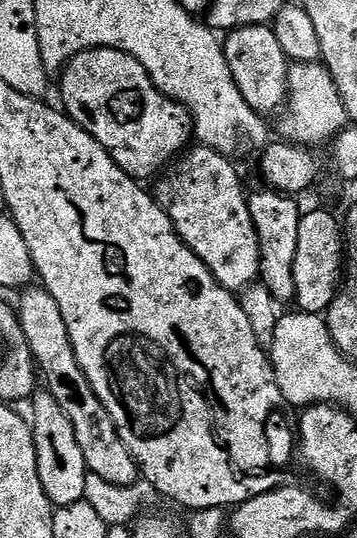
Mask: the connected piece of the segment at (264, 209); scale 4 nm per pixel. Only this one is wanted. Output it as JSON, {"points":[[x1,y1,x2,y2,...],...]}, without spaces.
{"points":[[261,187,247,196,248,211,252,215,252,223,256,227,256,235,260,243,260,271,258,281,272,294,279,303,293,302,297,295,296,280,293,279,293,264,296,262,297,240,299,238,300,221,303,210,293,196,278,193,269,187]]}

